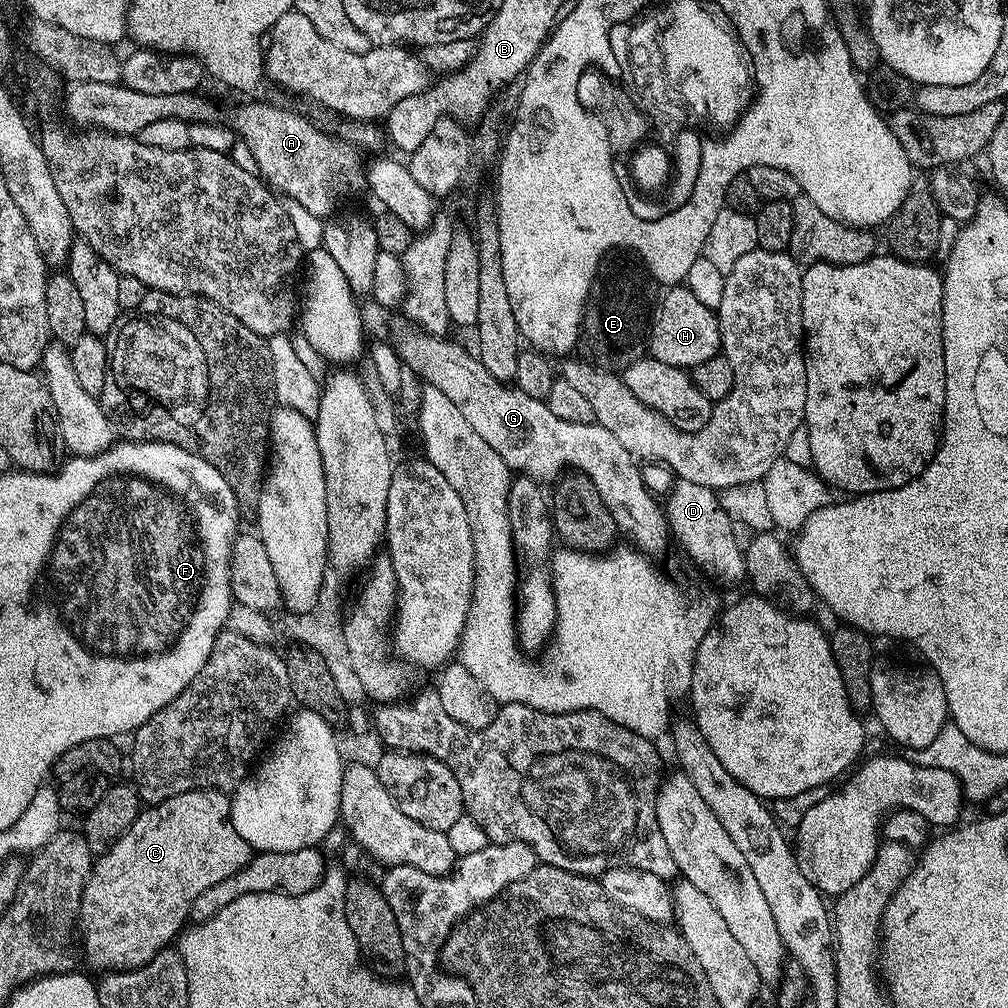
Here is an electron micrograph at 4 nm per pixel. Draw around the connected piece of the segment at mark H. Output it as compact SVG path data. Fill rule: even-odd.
M672 286L659 301L660 313L655 313L650 324L648 348L651 359L691 370L710 358L721 355L720 317L710 306L702 306L687 286ZM664 300L664 301L663 301Z

